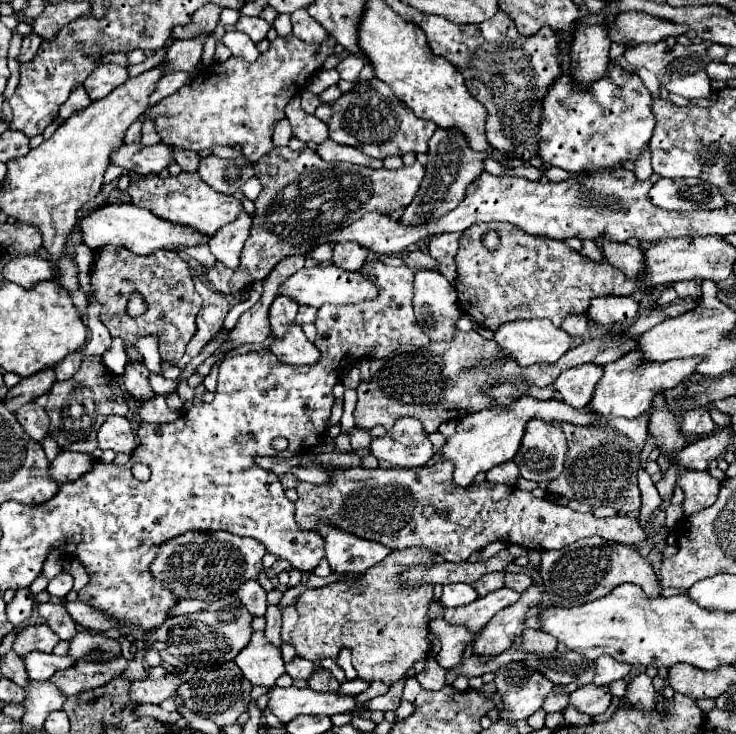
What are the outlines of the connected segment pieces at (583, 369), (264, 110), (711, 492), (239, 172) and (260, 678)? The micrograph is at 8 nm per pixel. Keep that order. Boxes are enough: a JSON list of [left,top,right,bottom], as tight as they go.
[[554,364,604,408],[150,34,336,164],[678,472,720,516],[198,154,254,194],[236,632,284,686]]

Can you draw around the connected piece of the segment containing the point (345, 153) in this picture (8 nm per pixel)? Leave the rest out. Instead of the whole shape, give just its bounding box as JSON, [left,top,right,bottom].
[316,140,382,168]

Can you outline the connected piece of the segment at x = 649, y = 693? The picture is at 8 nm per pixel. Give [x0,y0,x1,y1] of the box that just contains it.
[624,674,656,712]

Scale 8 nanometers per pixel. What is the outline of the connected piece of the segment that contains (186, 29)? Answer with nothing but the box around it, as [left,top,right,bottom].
[174,4,222,38]

